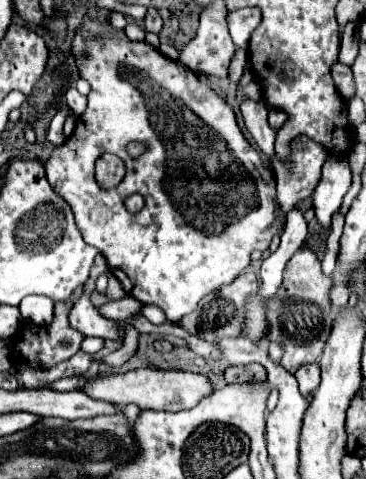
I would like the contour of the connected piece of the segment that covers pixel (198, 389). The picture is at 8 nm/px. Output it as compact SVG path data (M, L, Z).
M137 368L123 374L103 374L103 376L91 376L87 384L81 388L87 396L95 400L105 400L115 406L127 406L137 404L141 410L167 410L177 412L185 408L193 408L199 404L199 400L213 392L211 382L195 372L181 372L181 370L157 370L157 368Z

